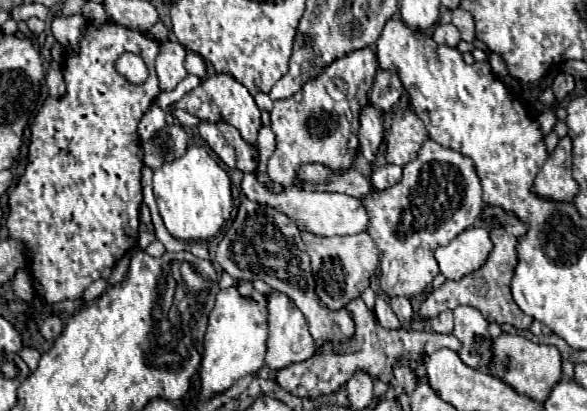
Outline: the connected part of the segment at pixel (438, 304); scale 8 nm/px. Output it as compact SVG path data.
M487 207L487 209L483 211L483 219L489 223L493 217L497 217L497 221L501 223L501 229L489 229L495 247L493 247L493 251L491 251L487 263L485 263L479 271L475 271L475 273L463 277L461 281L455 281L455 283L453 283L453 281L447 281L443 287L433 289L433 291L427 295L427 299L421 301L419 311L415 313L415 319L435 317L435 315L439 315L439 313L445 311L445 309L455 309L457 305L471 305L471 307L479 309L489 323L497 323L497 325L509 323L509 325L513 325L513 327L517 327L517 329L529 329L529 325L531 325L533 319L531 319L529 315L525 315L525 313L517 307L517 303L515 303L513 297L511 297L511 289L509 289L509 283L511 283L511 277L513 277L513 269L515 269L515 265L517 265L515 245L517 245L519 235L525 235L525 233L527 233L527 225L525 225L523 221L519 221L517 217L507 215L507 213L501 211L501 209Z

